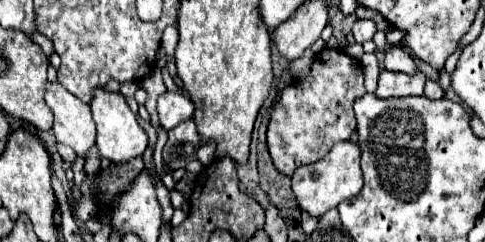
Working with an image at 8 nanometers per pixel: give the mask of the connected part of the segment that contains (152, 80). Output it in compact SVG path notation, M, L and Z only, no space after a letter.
M155 69L149 77L145 77L143 89L149 93L149 97L147 97L147 101L145 101L145 107L147 107L147 113L149 113L149 117L151 117L151 125L153 125L155 129L163 129L161 123L159 123L159 117L157 117L157 109L155 109L157 97L165 91L163 77L161 77L161 69Z

